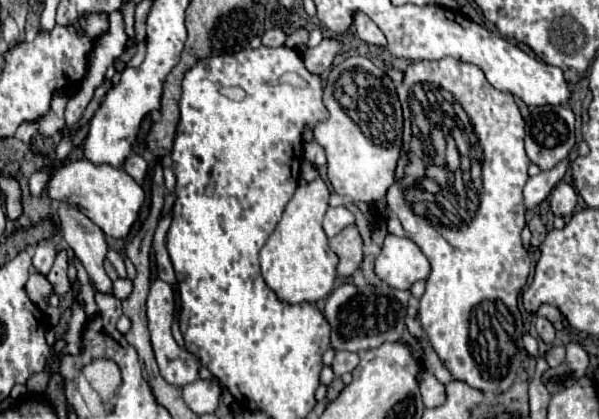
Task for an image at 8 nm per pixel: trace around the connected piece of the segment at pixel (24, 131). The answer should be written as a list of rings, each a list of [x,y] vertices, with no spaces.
[[[34,120],[34,122],[26,122],[26,124],[22,124],[22,126],[18,128],[16,138],[18,138],[18,140],[28,142],[36,132],[38,132],[38,120]]]

